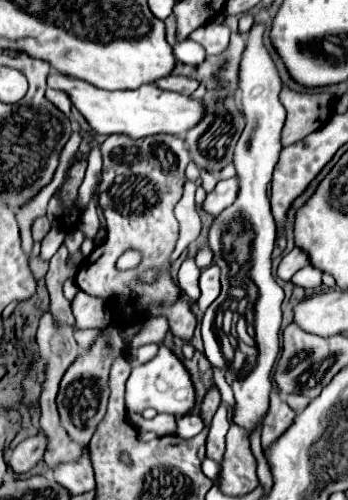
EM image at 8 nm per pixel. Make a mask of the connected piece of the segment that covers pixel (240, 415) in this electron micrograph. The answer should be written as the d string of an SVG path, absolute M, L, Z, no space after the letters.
M253 25L247 37L247 47L241 59L241 69L239 69L239 89L241 89L241 103L243 103L243 113L245 113L245 129L241 131L241 137L233 153L233 165L235 165L237 179L239 179L239 193L237 193L235 203L223 209L209 227L209 245L215 253L215 263L221 267L221 293L203 315L201 335L203 335L207 359L211 361L211 365L221 367L225 371L227 383L233 387L233 393L237 399L237 407L233 411L233 423L253 431L257 425L261 425L261 417L265 415L265 409L269 409L271 369L279 353L281 301L283 301L283 289L275 283L271 275L271 253L275 247L275 221L271 215L267 185L271 183L271 175L273 175L273 169L277 165L279 151L281 151L279 137L281 137L281 129L285 123L285 109L279 101L281 79L265 47L263 25Z

